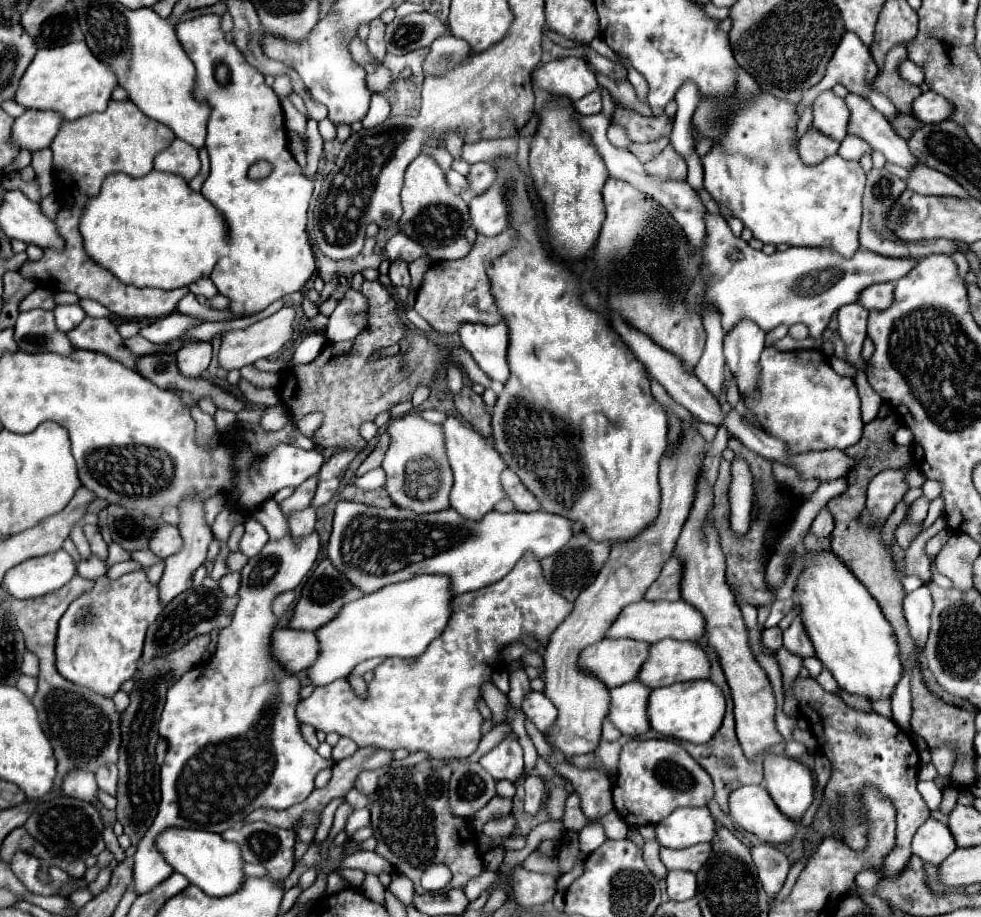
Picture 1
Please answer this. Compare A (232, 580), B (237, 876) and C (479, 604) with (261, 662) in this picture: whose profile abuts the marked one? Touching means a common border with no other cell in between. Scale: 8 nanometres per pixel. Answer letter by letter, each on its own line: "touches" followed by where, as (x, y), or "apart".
A: touches (240, 583)
B: touches (177, 827)
C: touches (295, 712)

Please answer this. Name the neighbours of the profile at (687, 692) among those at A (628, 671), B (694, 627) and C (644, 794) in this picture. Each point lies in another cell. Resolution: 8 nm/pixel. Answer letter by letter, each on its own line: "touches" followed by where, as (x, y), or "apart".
A: apart
B: apart
C: touches (671, 739)

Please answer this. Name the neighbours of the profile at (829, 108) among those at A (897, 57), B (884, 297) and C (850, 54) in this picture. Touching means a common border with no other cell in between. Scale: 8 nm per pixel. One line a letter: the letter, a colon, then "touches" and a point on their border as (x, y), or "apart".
A: apart
B: apart
C: touches (819, 93)

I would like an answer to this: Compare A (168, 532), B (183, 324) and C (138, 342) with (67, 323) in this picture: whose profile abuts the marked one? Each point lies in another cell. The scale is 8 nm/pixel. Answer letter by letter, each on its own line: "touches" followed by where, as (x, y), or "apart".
A: apart
B: apart
C: apart

